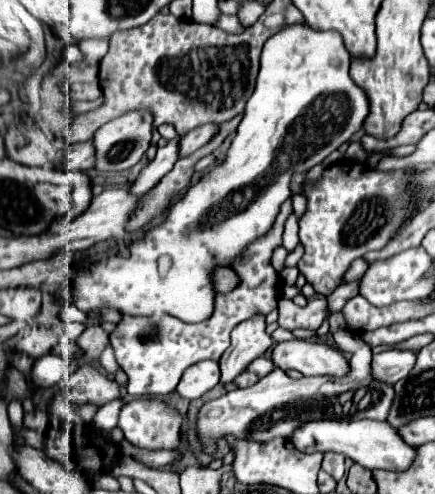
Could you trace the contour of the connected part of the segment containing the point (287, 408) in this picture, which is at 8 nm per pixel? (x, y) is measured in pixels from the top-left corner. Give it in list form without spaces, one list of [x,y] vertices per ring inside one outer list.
[[[360,346],[350,358],[350,370],[346,376],[306,376],[292,380],[282,370],[272,370],[268,376],[258,380],[248,388],[236,388],[224,396],[202,406],[198,414],[198,434],[206,446],[206,452],[212,454],[216,440],[226,434],[236,434],[240,438],[268,442],[276,436],[290,438],[292,430],[300,422],[310,418],[336,418],[336,420],[386,420],[388,410],[394,400],[392,384],[372,378],[372,350],[370,346]]]

